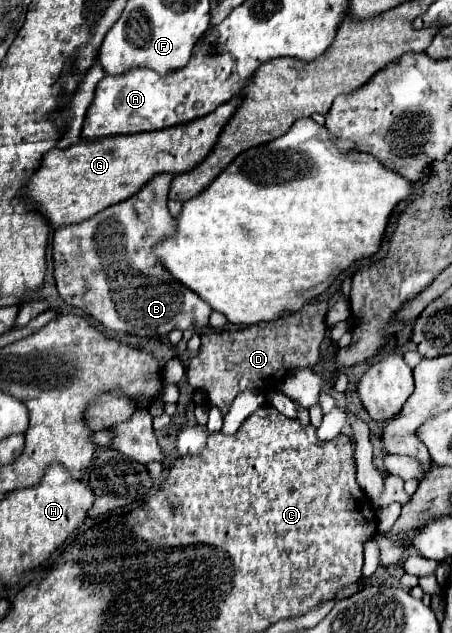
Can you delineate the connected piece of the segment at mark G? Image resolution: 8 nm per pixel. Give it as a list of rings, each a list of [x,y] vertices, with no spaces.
[[[241,94],[233,96],[211,114],[173,128],[79,142],[67,150],[55,148],[43,158],[39,172],[31,176],[27,198],[39,204],[39,212],[53,224],[53,228],[81,224],[97,212],[135,196],[157,174],[183,174],[199,166],[199,162],[203,162],[213,150],[223,124],[231,120],[239,104]]]

